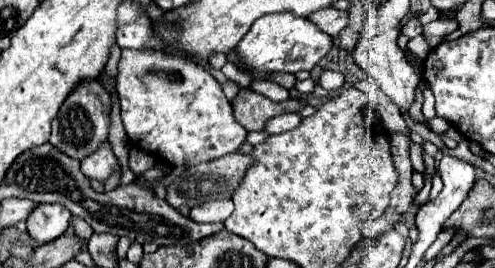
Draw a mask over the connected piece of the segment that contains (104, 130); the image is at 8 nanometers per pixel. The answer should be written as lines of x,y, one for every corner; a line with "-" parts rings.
94,78
94,80
82,80
62,102
60,112
52,120
52,134
50,134
50,144
56,146
58,150
66,152
72,158
84,158
92,154
100,142
106,140
108,136
108,126
110,126
110,96
104,90
104,86

